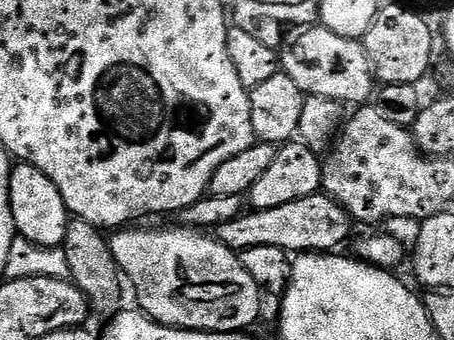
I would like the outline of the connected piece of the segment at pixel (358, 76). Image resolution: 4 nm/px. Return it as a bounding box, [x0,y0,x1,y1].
[280,23,375,107]

